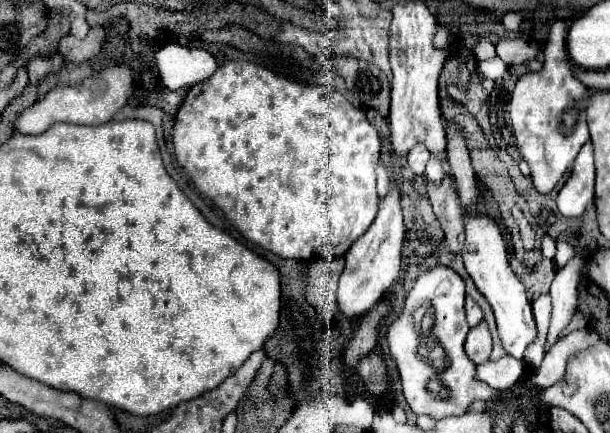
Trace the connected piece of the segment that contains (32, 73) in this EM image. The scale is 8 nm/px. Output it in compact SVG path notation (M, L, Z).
M56 53L51 57L33 57L27 65L29 69L29 83L39 83L45 75L58 72L64 64L61 54Z

